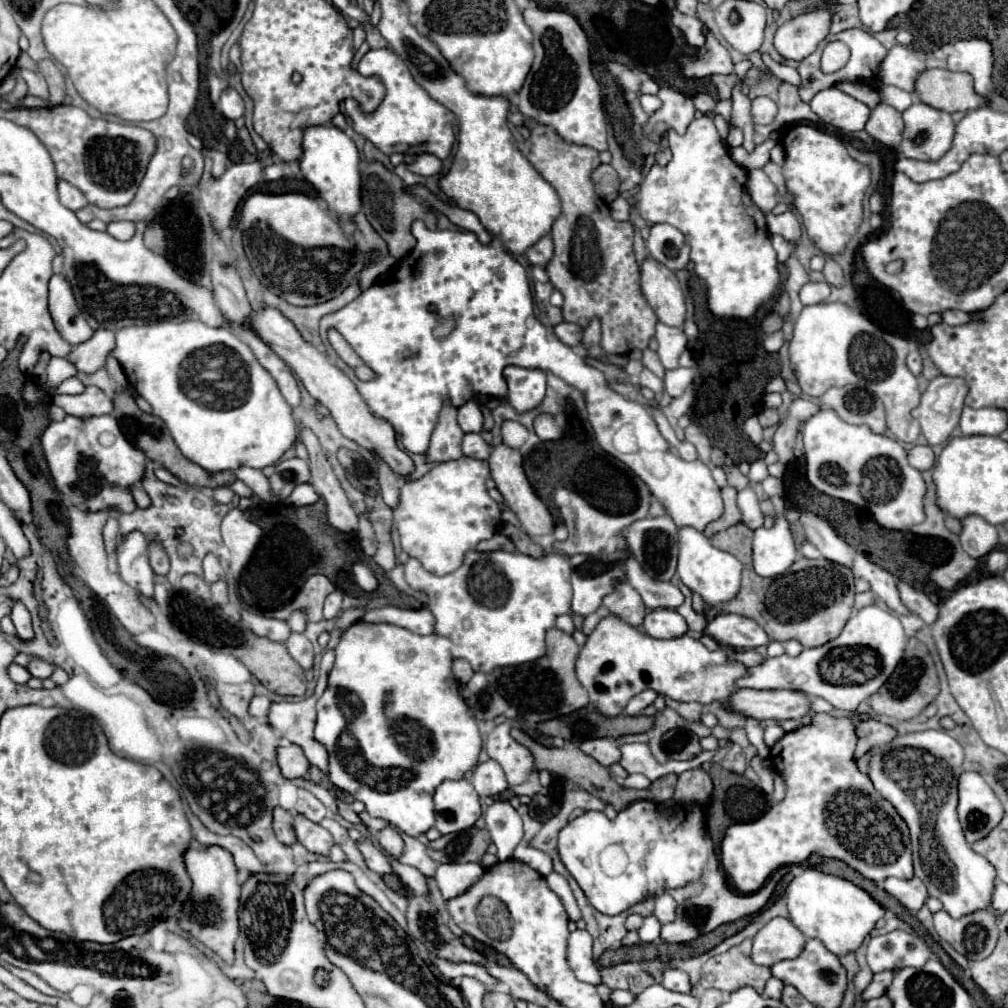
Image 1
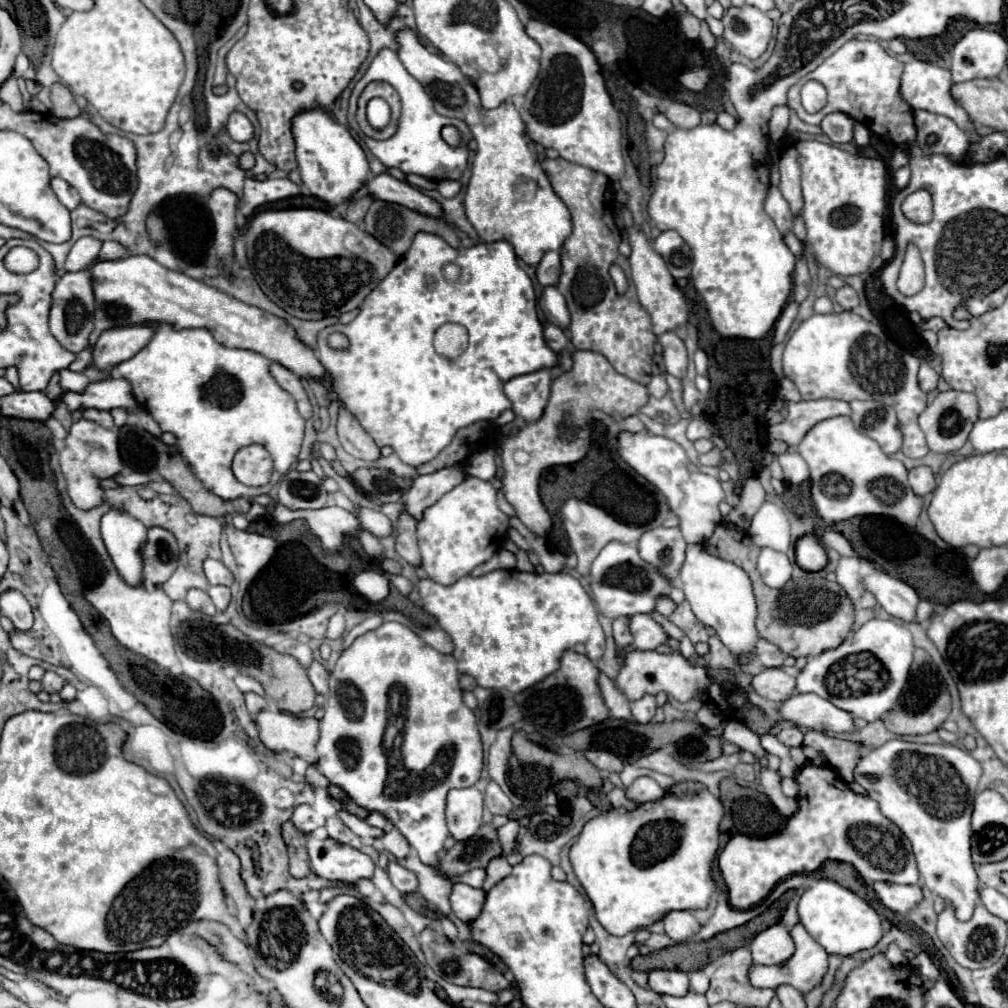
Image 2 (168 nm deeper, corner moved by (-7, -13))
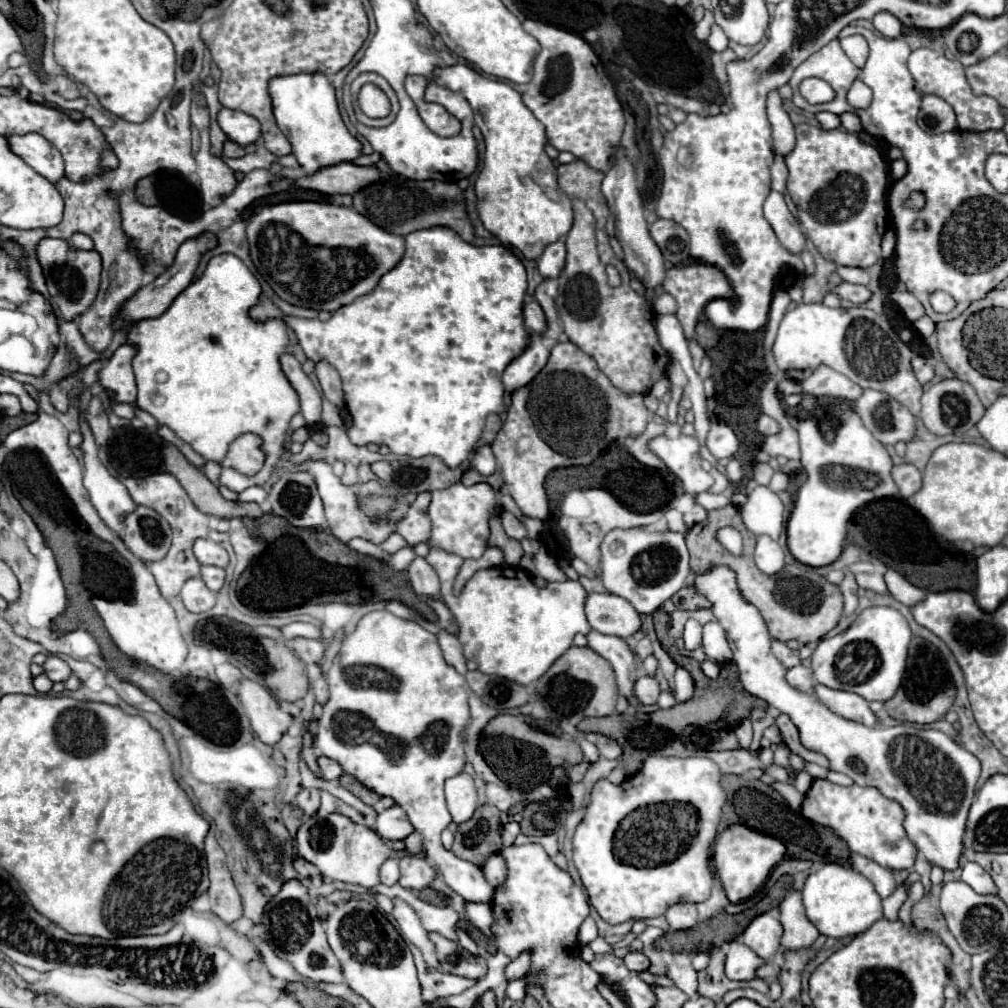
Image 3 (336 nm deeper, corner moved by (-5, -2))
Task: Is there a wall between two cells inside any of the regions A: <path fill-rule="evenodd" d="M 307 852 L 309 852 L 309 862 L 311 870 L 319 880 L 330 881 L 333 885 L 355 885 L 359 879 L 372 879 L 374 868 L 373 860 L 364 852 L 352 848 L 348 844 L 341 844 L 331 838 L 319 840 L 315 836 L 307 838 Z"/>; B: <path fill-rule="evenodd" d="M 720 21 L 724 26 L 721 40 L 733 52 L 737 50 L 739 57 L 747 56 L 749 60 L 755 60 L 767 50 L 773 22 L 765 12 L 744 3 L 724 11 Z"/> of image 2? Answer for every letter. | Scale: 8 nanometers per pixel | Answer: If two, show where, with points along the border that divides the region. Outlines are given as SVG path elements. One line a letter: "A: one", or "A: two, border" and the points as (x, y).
A: one
B: one

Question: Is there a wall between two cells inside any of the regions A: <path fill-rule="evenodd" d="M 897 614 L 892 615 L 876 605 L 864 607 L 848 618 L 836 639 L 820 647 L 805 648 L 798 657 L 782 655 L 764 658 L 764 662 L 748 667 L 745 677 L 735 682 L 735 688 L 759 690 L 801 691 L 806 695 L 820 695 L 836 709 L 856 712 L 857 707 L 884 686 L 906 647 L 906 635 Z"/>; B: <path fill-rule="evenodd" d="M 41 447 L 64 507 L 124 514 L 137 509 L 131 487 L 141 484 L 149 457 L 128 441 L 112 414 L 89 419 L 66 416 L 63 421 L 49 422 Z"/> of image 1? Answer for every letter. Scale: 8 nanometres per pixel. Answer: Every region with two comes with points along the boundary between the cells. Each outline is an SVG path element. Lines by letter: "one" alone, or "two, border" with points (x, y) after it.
A: one
B: one

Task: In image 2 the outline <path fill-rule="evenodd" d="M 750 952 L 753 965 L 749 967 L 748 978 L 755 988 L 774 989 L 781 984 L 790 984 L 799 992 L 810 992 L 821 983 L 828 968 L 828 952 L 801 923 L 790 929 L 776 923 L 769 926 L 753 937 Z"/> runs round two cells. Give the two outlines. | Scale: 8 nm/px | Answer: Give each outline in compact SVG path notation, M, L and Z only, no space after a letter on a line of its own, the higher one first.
M776 923L755 935L750 948L753 964L767 966L787 962L794 951L790 929Z
M798 923L790 928L791 939L795 943L795 951L790 960L778 965L756 965L749 967L748 978L751 986L755 988L774 989L781 984L790 984L799 992L810 992L815 986L821 983L828 968L828 952L812 938L803 924Z

